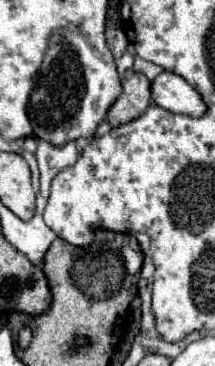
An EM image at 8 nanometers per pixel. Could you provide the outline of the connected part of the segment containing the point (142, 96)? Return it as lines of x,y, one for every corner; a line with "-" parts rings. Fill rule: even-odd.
134,73
130,79
122,83
122,95
110,107
108,123
112,127
130,123
132,119
138,119
150,103
152,103
150,81
144,75

